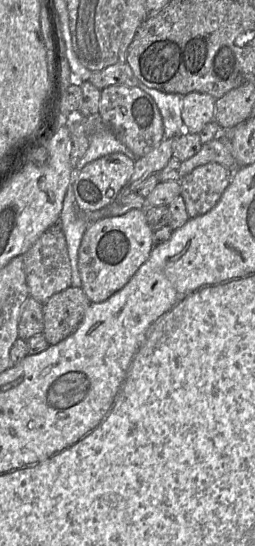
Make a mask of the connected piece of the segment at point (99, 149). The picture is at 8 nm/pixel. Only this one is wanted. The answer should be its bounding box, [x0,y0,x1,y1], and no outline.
[76,127,134,171]

